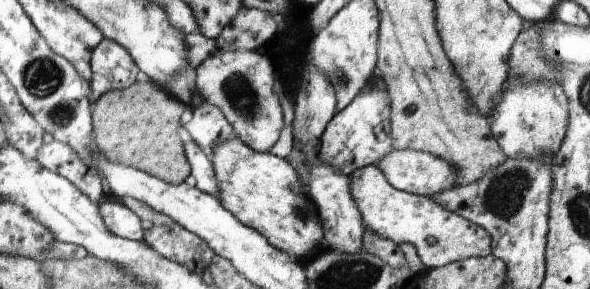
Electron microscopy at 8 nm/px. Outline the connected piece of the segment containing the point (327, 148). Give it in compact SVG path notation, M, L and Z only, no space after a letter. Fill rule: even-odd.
M374 85L361 95L357 95L347 106L336 111L327 122L317 143L317 157L331 164L344 176L363 166L376 165L391 150L392 140L388 132L391 125L391 107L385 90Z

